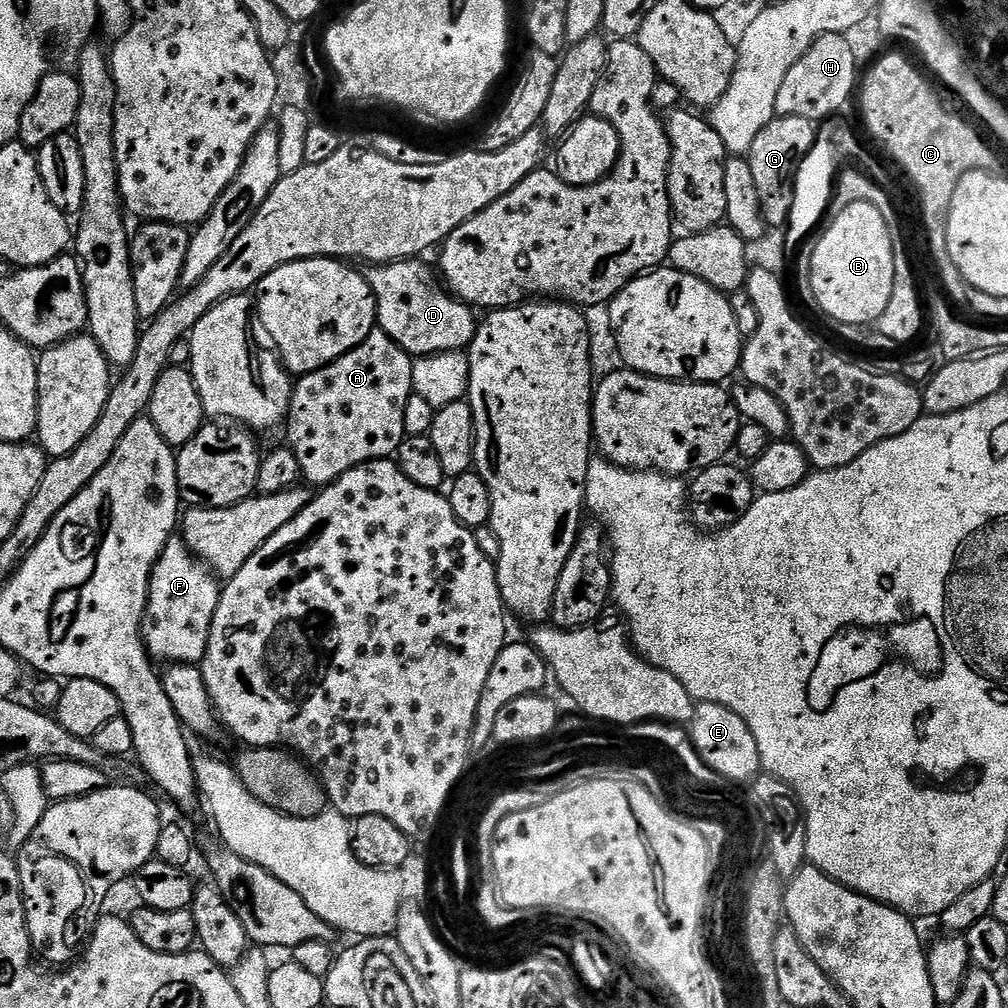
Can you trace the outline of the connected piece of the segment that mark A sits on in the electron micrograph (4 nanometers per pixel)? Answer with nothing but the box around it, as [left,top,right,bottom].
[286,330,414,486]

